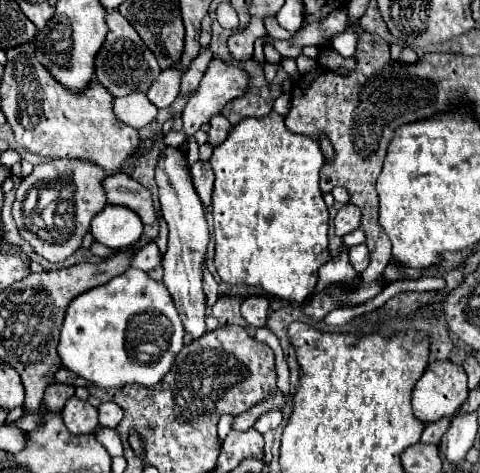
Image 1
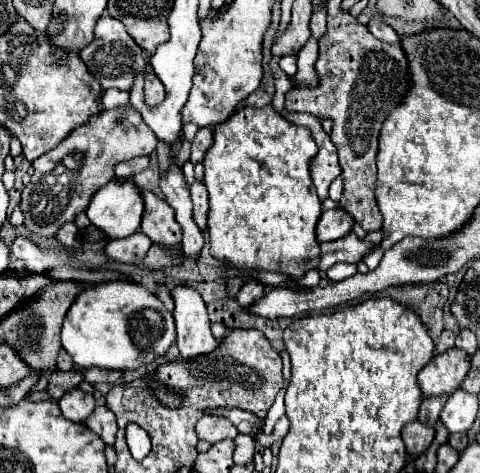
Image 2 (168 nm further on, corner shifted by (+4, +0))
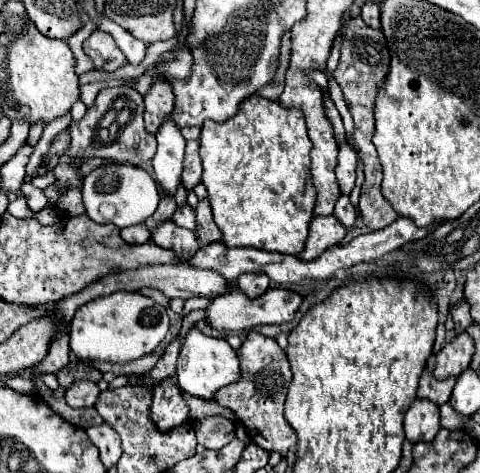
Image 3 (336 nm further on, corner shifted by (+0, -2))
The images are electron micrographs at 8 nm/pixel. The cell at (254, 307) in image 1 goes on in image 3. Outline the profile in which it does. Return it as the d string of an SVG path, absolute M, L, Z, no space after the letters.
M243 273L243 275L239 275L237 285L239 285L239 289L245 291L245 295L249 295L253 299L253 297L263 295L269 289L269 277L265 273L255 273L255 275Z

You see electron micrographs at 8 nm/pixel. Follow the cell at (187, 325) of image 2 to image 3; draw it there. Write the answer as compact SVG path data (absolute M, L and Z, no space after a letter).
M193 327L187 333L187 337L183 341L183 347L179 351L179 359L177 359L177 379L179 379L179 387L185 393L189 393L191 397L205 399L205 401L215 401L215 393L221 387L227 387L227 385L237 383L241 379L239 357L235 353L235 349L231 349L225 339L207 337L197 327Z

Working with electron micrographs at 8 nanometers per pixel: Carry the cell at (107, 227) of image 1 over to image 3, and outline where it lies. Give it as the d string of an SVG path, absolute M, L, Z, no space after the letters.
M107 163L83 177L83 205L89 219L95 223L115 223L121 227L131 227L143 223L159 205L159 193L155 179L141 167L129 163Z

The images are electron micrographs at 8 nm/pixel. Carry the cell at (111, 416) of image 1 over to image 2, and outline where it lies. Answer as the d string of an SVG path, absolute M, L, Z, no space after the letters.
M107 405L95 407L95 411L91 413L91 417L87 417L85 425L89 429L93 429L105 443L113 445L115 433L117 433L117 423L115 423L115 413Z

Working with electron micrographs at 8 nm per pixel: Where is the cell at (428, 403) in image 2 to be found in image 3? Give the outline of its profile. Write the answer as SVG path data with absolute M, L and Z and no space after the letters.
M429 367L423 369L423 375L419 379L419 389L417 389L417 397L421 399L429 399L435 405L443 405L449 401L451 391L455 387L455 379L437 379L433 375L433 371Z

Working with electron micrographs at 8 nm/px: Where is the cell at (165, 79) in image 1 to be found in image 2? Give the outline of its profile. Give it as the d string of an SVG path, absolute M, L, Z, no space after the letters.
M149 69L149 71L145 73L145 103L147 103L149 107L153 107L153 105L159 105L163 99L165 99L163 83L161 83L159 77Z

